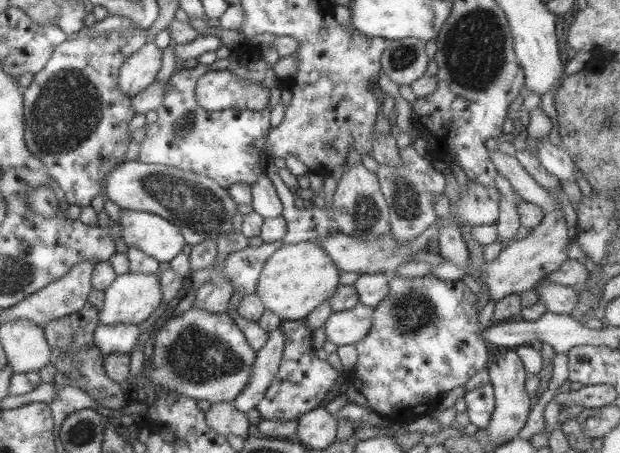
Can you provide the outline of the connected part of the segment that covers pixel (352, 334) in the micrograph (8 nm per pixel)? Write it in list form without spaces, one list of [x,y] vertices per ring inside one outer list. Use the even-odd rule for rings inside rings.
[[[356,303],[351,309],[330,313],[321,326],[326,342],[342,346],[361,341],[372,325],[372,311],[372,308]]]

